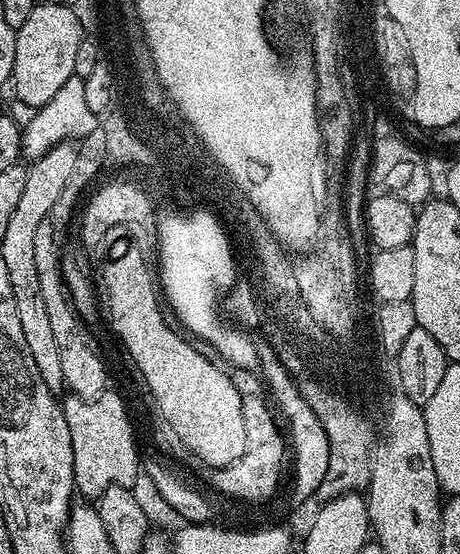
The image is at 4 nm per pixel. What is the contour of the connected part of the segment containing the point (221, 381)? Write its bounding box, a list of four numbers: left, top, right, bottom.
[98,246,246,468]

